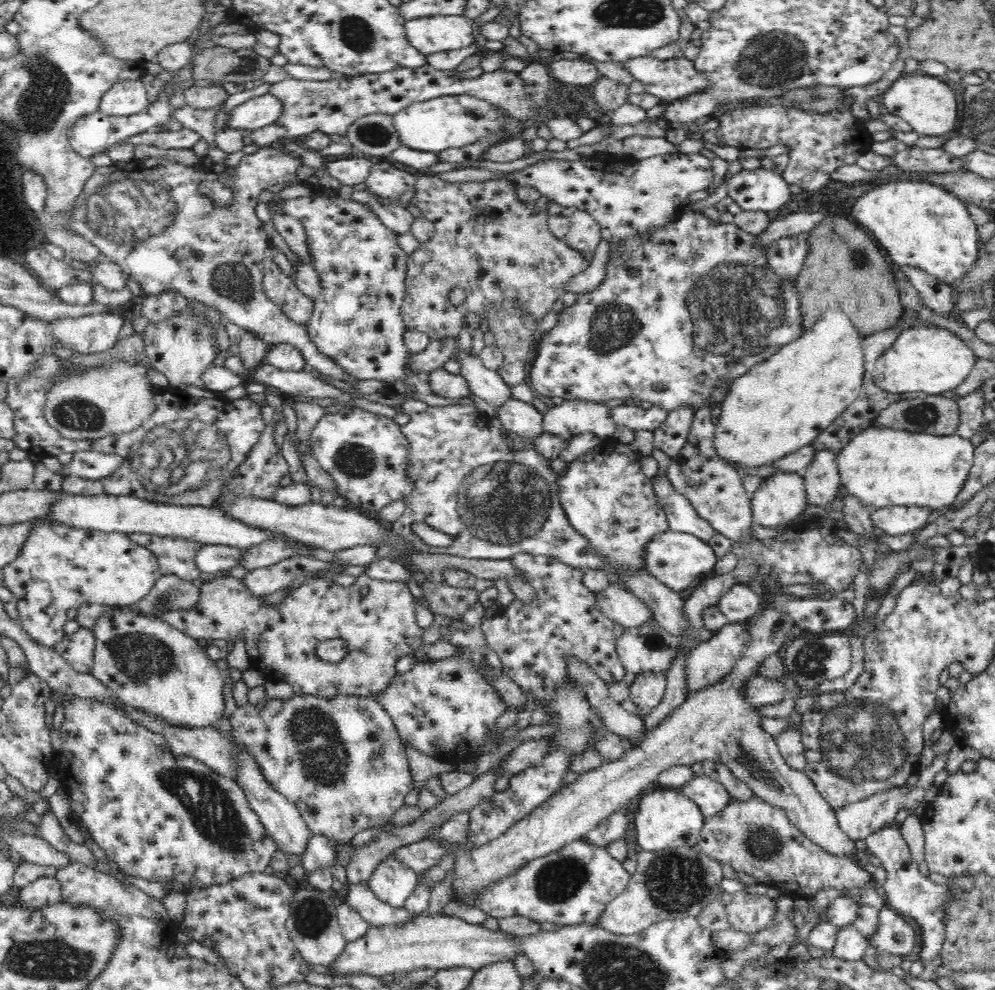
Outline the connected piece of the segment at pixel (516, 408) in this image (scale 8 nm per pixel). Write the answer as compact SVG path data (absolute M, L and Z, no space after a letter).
M513 397L502 400L495 406L498 422L508 431L515 432L520 437L532 437L534 440L542 434L543 413L532 403L523 402Z

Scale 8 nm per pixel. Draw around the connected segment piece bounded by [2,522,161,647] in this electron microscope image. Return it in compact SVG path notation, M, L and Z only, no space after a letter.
M42 523L36 527L20 554L6 566L3 582L17 600L18 625L37 644L53 647L64 638L66 612L83 604L132 604L142 598L160 578L158 559L138 544L128 532L106 532L96 528L76 528L66 523Z

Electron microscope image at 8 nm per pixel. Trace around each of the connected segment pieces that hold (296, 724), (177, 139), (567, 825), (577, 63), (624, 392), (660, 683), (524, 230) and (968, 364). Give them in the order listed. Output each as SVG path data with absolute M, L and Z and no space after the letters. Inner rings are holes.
M295 694L289 699L267 698L266 702L258 704L258 706L248 704L238 707L234 714L230 714L228 717L231 724L230 733L233 739L242 746L243 752L254 761L254 765L258 767L258 771L260 771L260 775L266 780L266 783L300 809L300 814L306 821L306 824L308 824L313 835L325 836L333 839L338 844L349 844L358 832L366 830L367 827L376 828L376 826L383 826L388 828L392 814L403 805L404 797L415 788L414 776L412 776L410 771L408 756L406 751L404 751L405 746L400 733L397 731L390 715L374 699L342 695L335 696L333 699L327 699L312 695Z
M182 127L180 130L156 130L142 132L131 136L128 140L134 145L148 144L159 146L160 148L192 148L202 136L190 128Z
M764 601L760 611L743 624L744 631L746 631L745 648L741 650L734 667L722 681L706 688L706 690L702 690L702 692L698 692L693 697L687 698L681 706L676 708L676 712L672 716L668 716L668 720L664 720L664 723L660 724L658 728L654 728L653 731L647 731L644 740L640 742L638 747L628 748L614 762L603 762L594 770L582 772L583 774L576 778L574 784L560 788L555 794L544 800L542 804L536 806L530 814L522 820L518 820L516 824L512 824L498 838L494 838L494 840L490 840L482 846L476 846L469 851L458 853L452 876L451 900L454 900L460 906L464 904L464 906L476 907L479 898L489 886L502 882L507 876L525 867L531 860L546 856L548 853L562 848L564 844L582 838L582 834L588 832L594 824L598 824L598 820L602 820L602 816L606 816L610 812L616 812L628 800L640 795L649 783L656 782L660 770L664 770L668 766L686 765L690 767L695 762L705 764L707 760L715 760L728 767L738 780L748 786L754 797L765 800L774 807L783 808L787 812L790 822L808 840L814 842L828 855L862 861L860 853L854 854L856 852L855 840L852 840L840 828L833 805L828 804L828 801L822 797L822 794L804 770L792 768L785 761L776 744L776 739L762 728L762 719L764 718L762 712L760 712L762 707L750 703L746 696L746 690L748 690L752 680L760 676L762 662L768 656L778 653L788 643L788 635L790 635L791 630L794 630L797 622L785 608L777 606L773 601Z
M580 59L556 60L551 64L551 69L554 78L575 89L591 88L601 76L594 63Z
M687 210L678 222L670 224L664 230L658 230L650 236L650 242L645 246L622 247L615 261L609 259L606 280L592 292L581 293L578 300L570 308L558 315L557 325L544 332L539 343L539 351L530 370L530 382L542 396L554 398L561 396L568 401L602 403L611 398L639 398L645 404L651 404L666 411L682 406L684 402L700 408L706 404L706 396L712 392L712 386L720 382L720 378L733 380L737 376L748 372L756 362L772 356L782 344L798 338L802 332L802 316L800 316L799 297L793 287L782 286L782 282L766 268L766 255L762 249L754 247L755 238L744 230L736 228L734 224L722 224L718 219L709 220L703 213Z
M652 675L637 676L629 686L628 698L634 702L637 716L641 720L648 718L654 712L654 708L662 702L666 686L665 676Z
M422 173L415 189L416 194L412 200L422 215L431 220L435 234L409 254L405 296L401 307L405 327L425 332L431 340L457 339L467 326L467 316L478 314L485 318L490 332L494 334L494 344L505 358L497 373L508 385L522 383L544 316L552 311L556 301L569 290L570 279L582 272L589 260L552 235L547 228L547 215L551 211L535 214L534 203L520 201L517 190L511 188L506 179L451 184ZM456 286L463 287L466 299L462 304L453 306L449 302L448 293Z
M920 325L904 330L869 368L874 385L890 394L918 392L941 395L942 392L953 391L968 378L976 358L974 351L950 329Z

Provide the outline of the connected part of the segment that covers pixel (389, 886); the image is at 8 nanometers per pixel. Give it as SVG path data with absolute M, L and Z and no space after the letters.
M392 859L382 861L367 882L370 893L395 909L405 906L418 884L418 873Z

